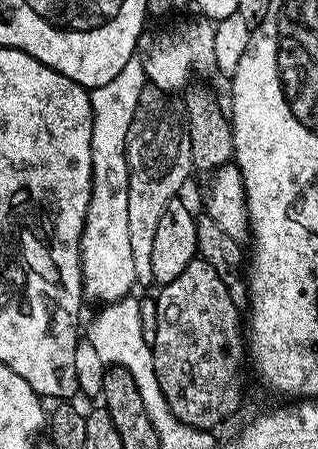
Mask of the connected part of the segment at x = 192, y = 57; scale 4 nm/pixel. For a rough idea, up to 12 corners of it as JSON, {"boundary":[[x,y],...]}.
{"boundary":[[171,21],[138,38],[146,81],[185,91],[217,67],[215,23]]}

